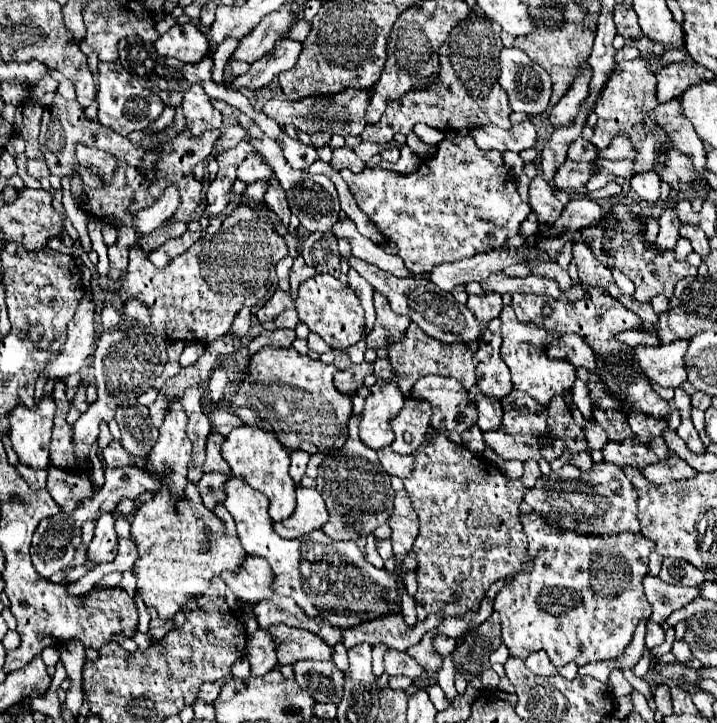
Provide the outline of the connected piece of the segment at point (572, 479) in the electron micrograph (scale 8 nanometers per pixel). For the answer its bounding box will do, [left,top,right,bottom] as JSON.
[525,463,639,535]

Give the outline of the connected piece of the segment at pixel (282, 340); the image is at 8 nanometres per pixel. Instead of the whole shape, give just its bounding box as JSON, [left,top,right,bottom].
[247,329,295,357]

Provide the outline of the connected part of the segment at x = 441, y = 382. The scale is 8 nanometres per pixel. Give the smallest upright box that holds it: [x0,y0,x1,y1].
[411,375,475,433]

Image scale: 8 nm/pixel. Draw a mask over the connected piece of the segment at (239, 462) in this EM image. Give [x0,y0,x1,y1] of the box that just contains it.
[221,425,297,521]

